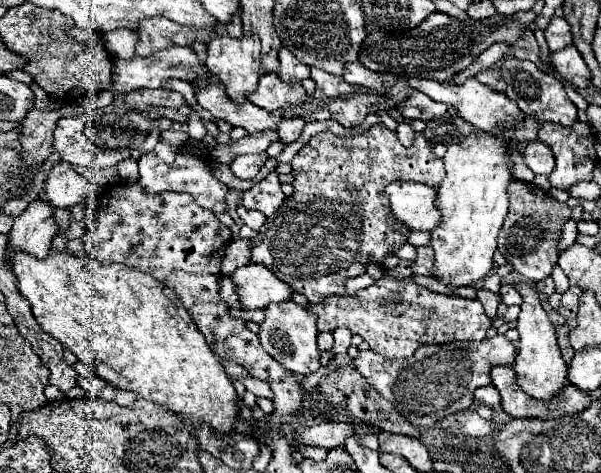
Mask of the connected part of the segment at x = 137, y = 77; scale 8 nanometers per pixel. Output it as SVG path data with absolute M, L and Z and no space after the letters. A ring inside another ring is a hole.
M172 45L168 49L156 51L150 57L132 57L128 61L124 59L116 59L114 61L114 85L120 93L130 93L134 89L154 89L154 87L162 87L166 83L166 79L170 77L178 77L178 79L186 79L192 81L196 77L206 77L208 75L208 67L198 61L198 55L192 47L182 47L182 45Z

